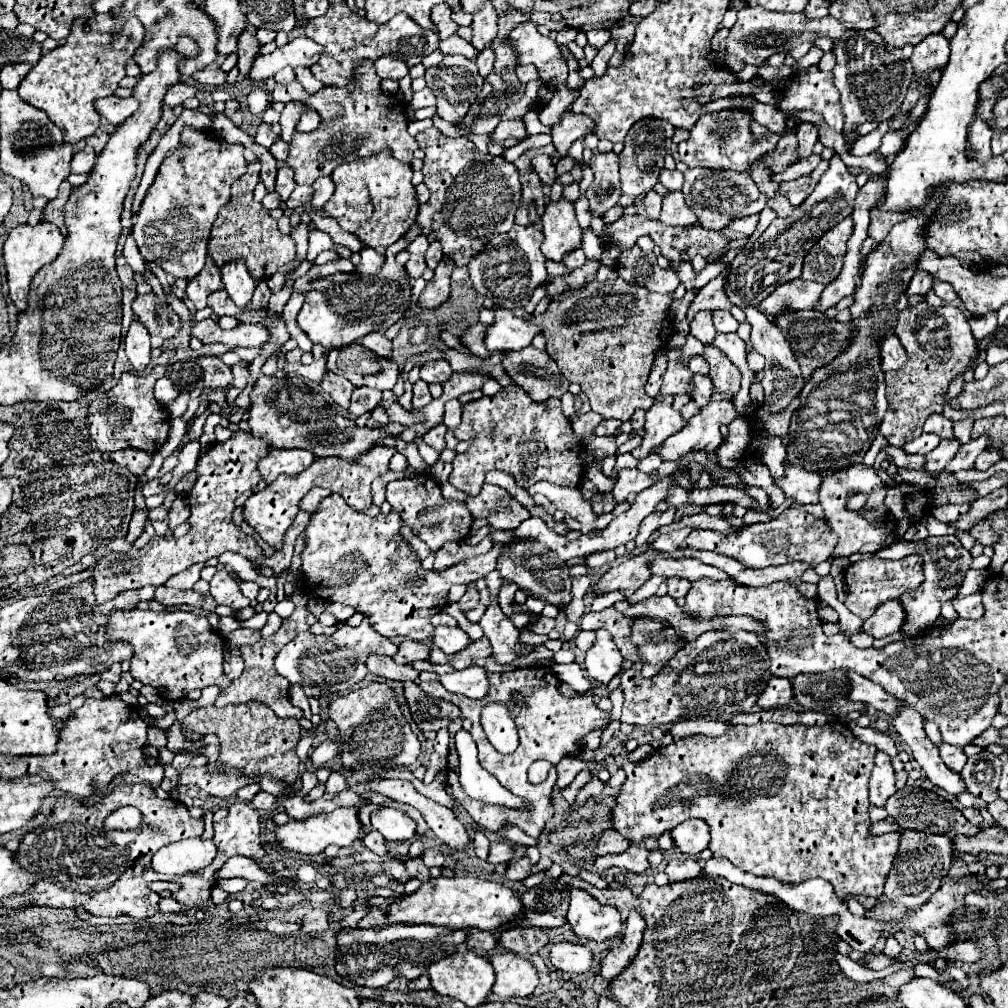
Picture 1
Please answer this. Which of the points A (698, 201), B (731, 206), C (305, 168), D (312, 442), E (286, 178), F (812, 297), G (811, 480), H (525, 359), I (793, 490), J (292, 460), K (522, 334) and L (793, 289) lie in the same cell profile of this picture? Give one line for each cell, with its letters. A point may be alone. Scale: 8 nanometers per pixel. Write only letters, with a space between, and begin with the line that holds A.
A B
C
D
E
F L
G I
H
J
K

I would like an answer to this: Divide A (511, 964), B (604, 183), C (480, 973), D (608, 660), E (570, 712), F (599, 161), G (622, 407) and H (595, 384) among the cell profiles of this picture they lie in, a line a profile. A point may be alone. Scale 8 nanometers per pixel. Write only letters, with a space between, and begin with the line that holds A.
A
B F
C
D
E
G H

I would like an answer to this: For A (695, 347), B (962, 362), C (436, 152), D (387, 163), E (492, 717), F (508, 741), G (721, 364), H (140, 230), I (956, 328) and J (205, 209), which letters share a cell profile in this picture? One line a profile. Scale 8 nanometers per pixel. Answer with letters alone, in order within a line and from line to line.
A
B I
C
D
E F
G
H J

